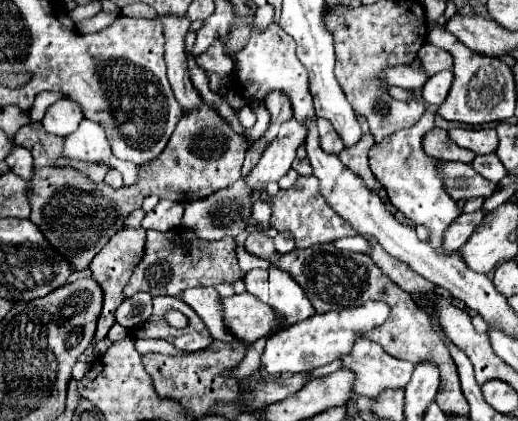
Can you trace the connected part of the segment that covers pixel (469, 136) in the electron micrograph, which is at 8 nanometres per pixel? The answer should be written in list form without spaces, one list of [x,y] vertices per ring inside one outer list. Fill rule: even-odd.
[[[454,127],[448,131],[448,137],[464,149],[474,151],[476,155],[494,153],[498,147],[498,135],[494,129],[462,129]]]

